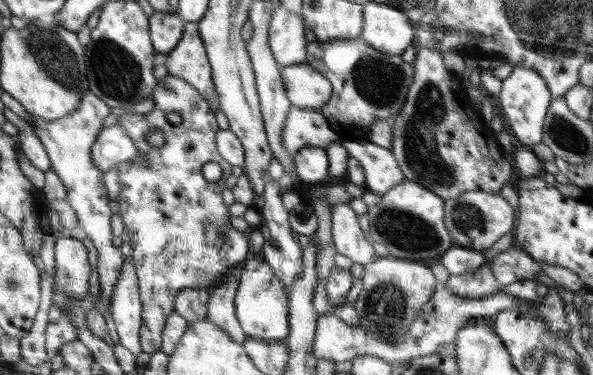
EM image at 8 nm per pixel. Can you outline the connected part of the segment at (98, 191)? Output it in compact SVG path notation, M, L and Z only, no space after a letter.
M90 91L74 112L50 122L34 116L32 126L40 142L47 150L51 170L62 179L68 191L66 200L77 216L80 235L92 240L98 251L97 270L100 278L100 295L98 296L101 304L107 308L106 312L109 312L110 306L112 306L110 302L112 302L112 296L114 296L114 285L118 280L125 258L120 252L120 248L112 245L112 210L108 208L108 194L106 194L106 188L104 188L104 182L102 182L102 173L94 164L91 150L93 150L97 137L104 129L102 127L104 118L110 112L111 108Z

